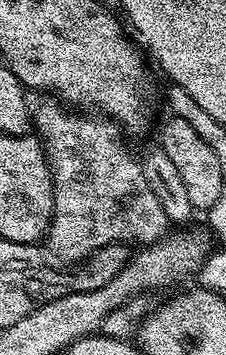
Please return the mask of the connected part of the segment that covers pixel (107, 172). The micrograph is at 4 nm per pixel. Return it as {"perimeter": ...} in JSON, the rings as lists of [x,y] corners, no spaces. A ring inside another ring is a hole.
{"perimeter":[[[43,99],[39,109],[37,105],[33,113],[33,129],[47,151],[51,178],[55,184],[55,210],[51,216],[51,226],[47,228],[45,245],[61,260],[75,261],[71,263],[82,263],[101,247],[112,243],[136,241],[139,247],[153,245],[169,232],[165,211],[145,179],[140,158],[135,158],[127,150],[120,126],[110,119],[94,121],[91,117],[94,116],[80,115],[55,99]]]}

